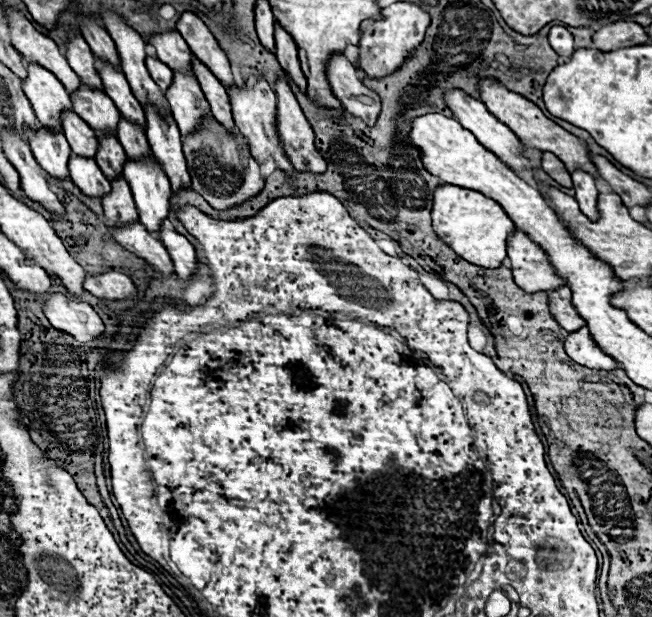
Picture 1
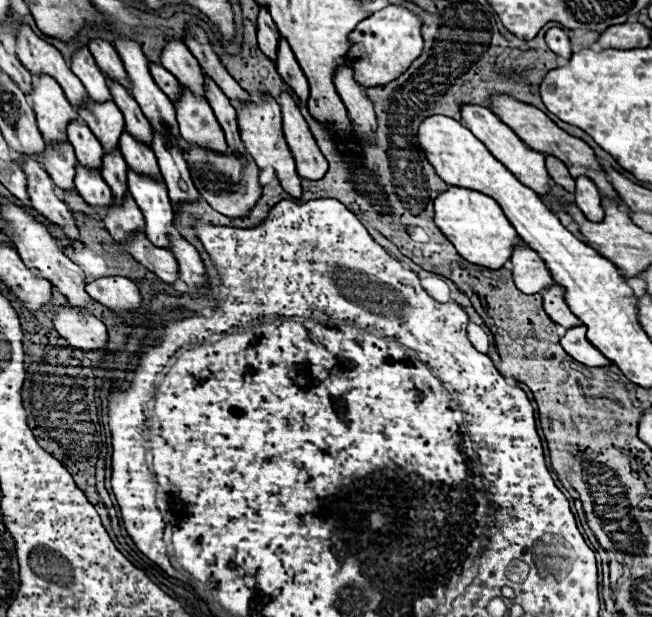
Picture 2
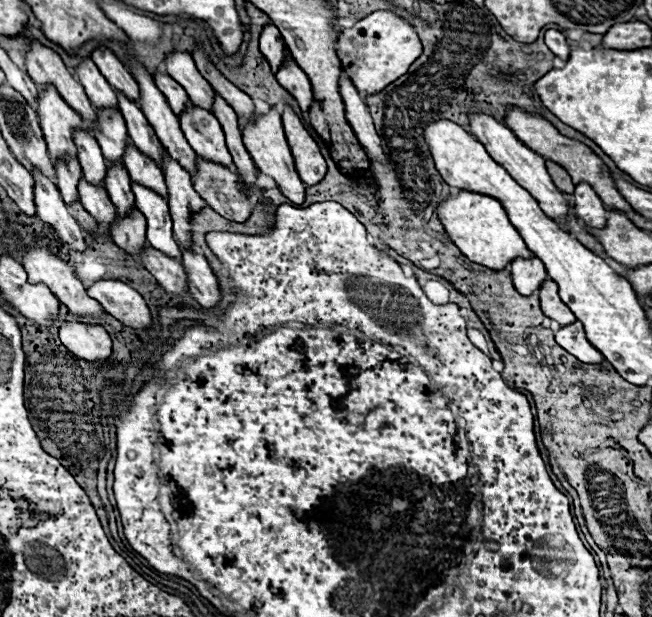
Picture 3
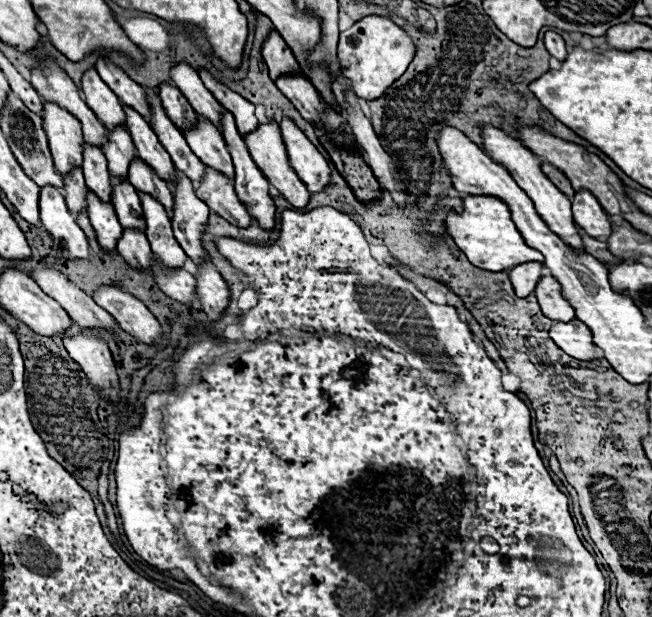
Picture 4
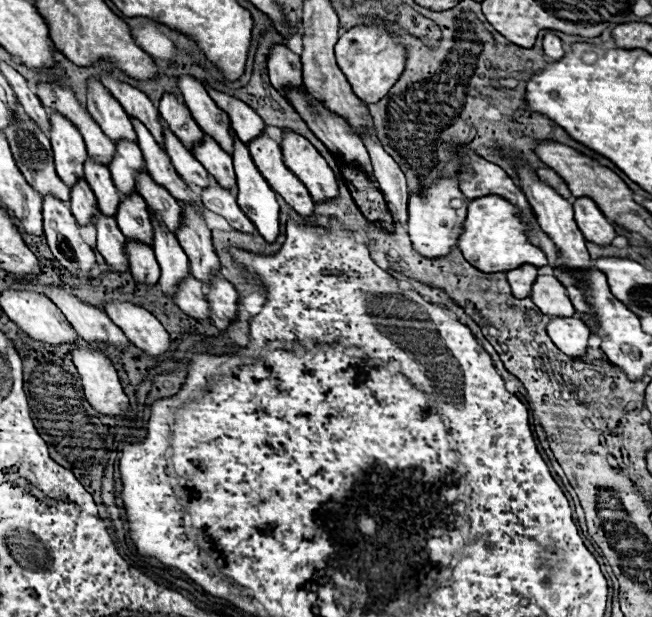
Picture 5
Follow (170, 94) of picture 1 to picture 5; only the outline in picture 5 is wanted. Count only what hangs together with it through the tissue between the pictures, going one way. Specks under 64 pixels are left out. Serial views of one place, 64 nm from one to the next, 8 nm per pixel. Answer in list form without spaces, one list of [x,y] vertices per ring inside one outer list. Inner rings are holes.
[[[204,134],[202,140],[192,146],[192,152],[204,164],[208,174],[212,174],[224,188],[232,190],[236,186],[236,178],[232,172],[232,156],[226,154],[220,144],[212,140],[212,136]]]

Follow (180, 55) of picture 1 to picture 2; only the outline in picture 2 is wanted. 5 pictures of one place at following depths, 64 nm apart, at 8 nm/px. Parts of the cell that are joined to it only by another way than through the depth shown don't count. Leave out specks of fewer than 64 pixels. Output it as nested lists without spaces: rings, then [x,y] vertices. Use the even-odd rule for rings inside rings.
[[[170,40],[160,52],[160,64],[168,68],[184,86],[192,88],[196,94],[204,96],[204,80],[198,66],[198,60],[180,40]]]

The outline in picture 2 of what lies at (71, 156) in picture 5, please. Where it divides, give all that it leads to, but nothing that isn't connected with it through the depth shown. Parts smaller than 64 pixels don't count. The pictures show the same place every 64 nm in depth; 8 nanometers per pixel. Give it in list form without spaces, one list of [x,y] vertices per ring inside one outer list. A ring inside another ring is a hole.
[[[48,74],[34,76],[30,100],[34,102],[38,128],[44,134],[44,140],[66,142],[68,120],[78,120],[78,112],[66,100],[60,84],[56,84]]]

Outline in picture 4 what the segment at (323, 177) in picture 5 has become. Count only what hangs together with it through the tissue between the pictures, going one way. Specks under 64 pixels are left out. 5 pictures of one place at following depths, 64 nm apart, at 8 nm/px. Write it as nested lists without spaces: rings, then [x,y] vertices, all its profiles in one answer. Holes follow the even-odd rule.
[[[288,116],[282,118],[280,128],[288,148],[292,168],[296,170],[300,180],[304,180],[310,192],[320,192],[330,182],[328,162],[318,152],[318,148],[304,136],[304,132],[300,132],[296,124],[292,124]]]

